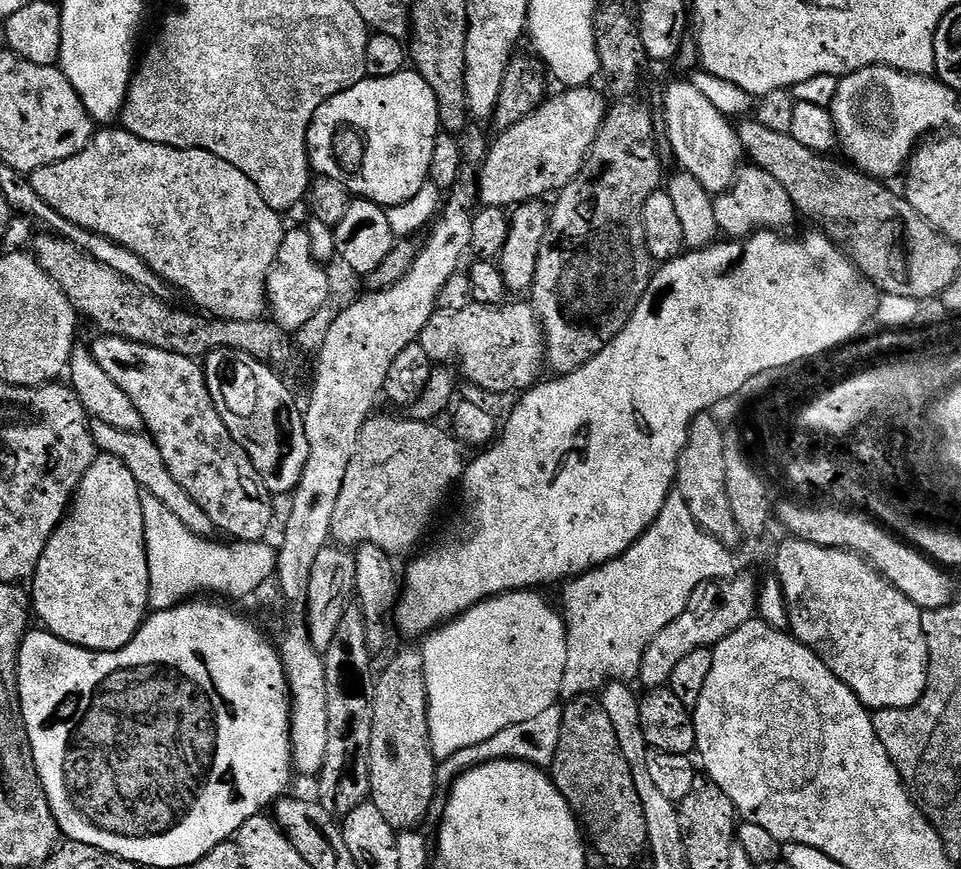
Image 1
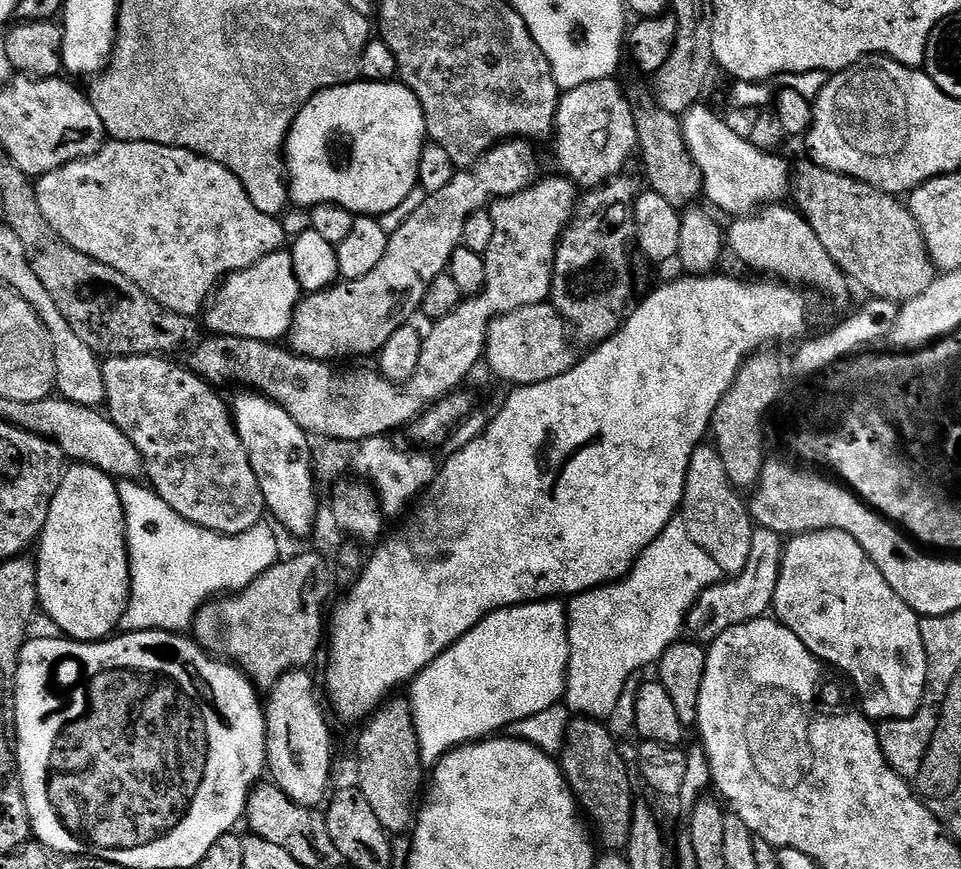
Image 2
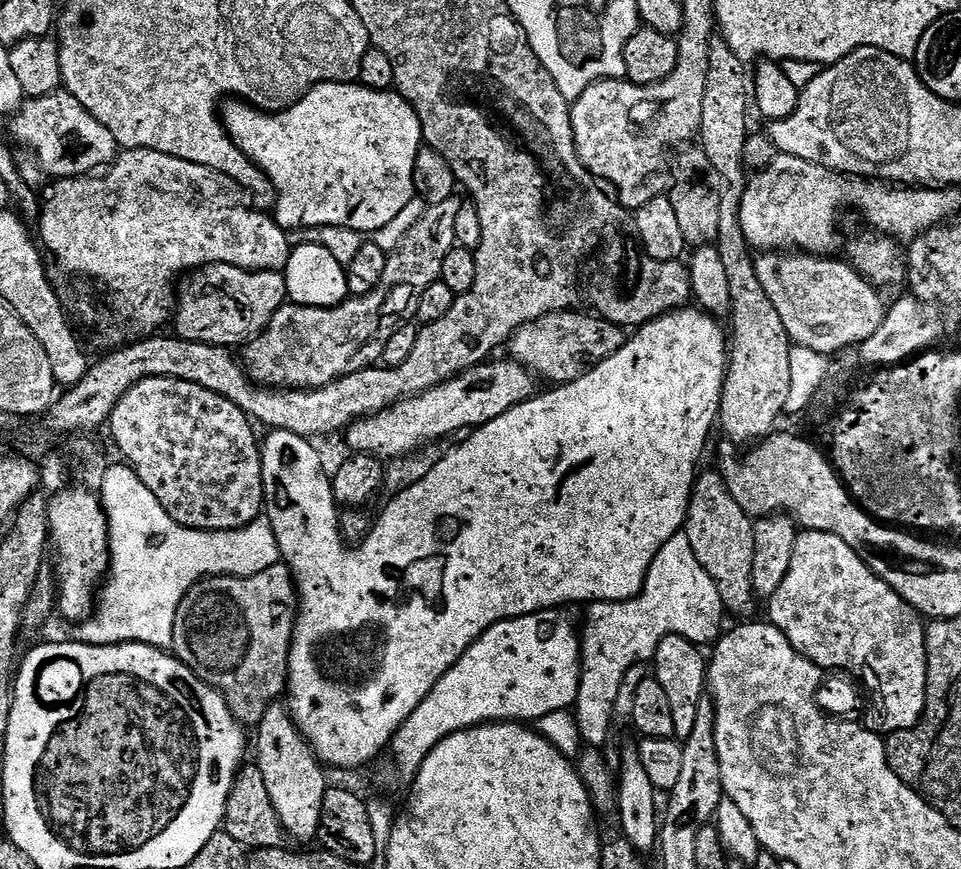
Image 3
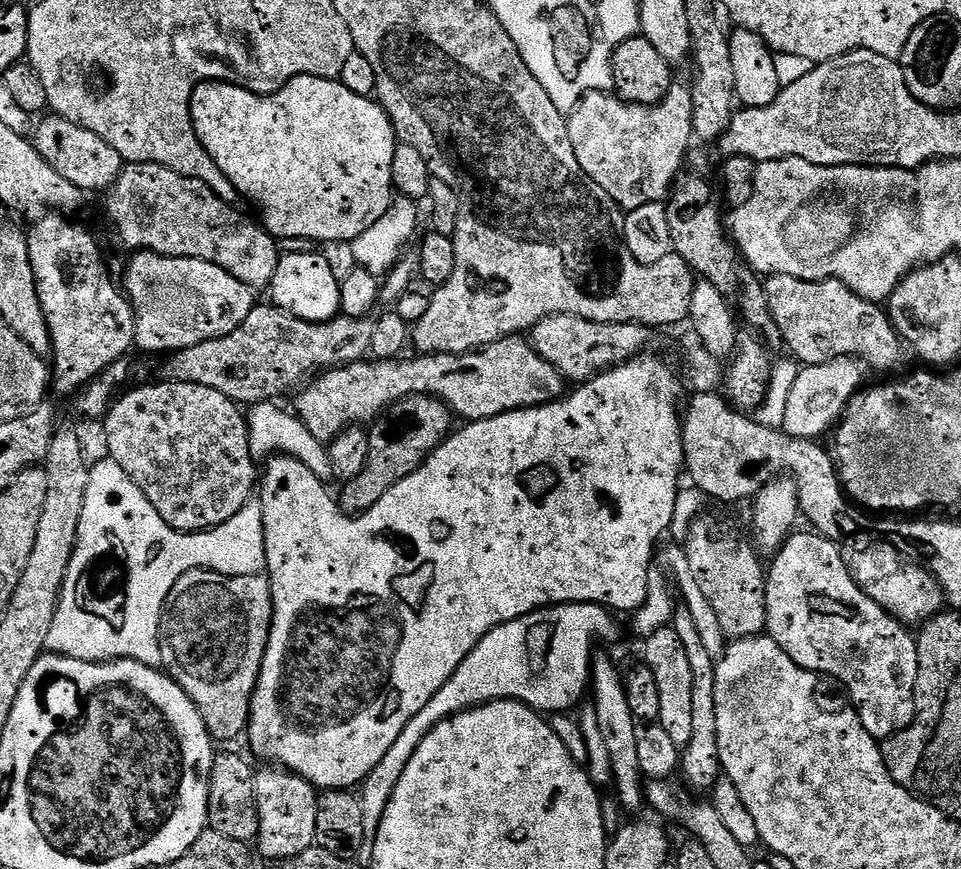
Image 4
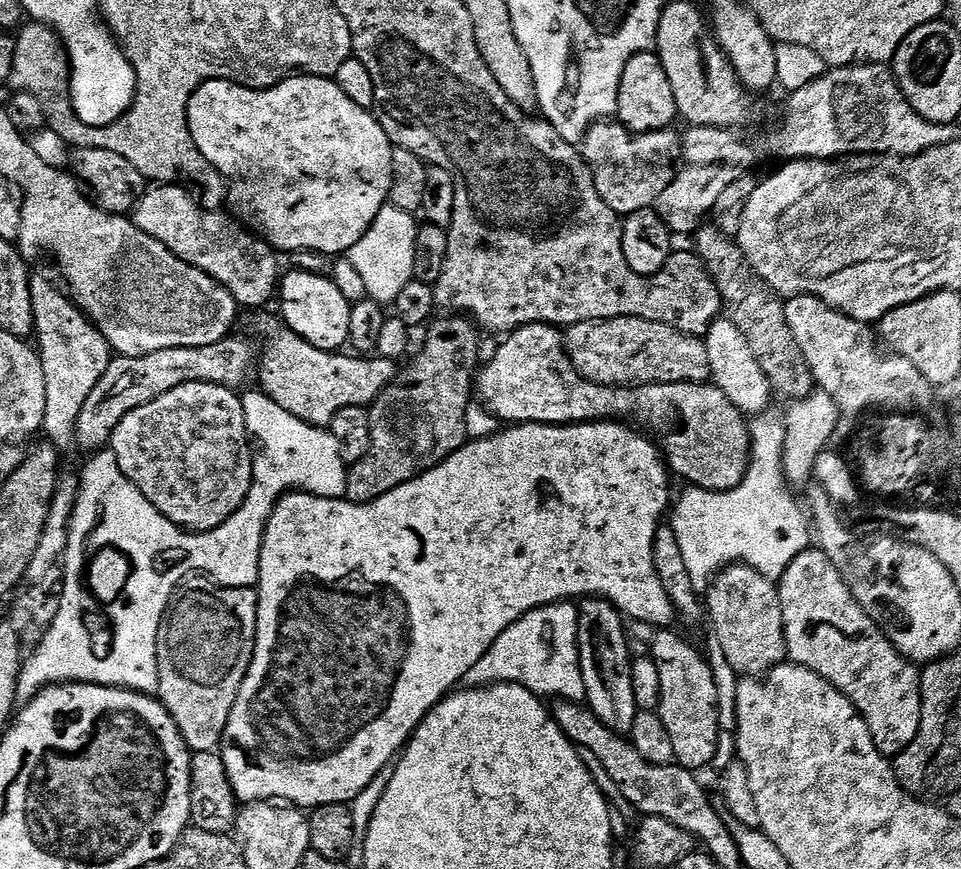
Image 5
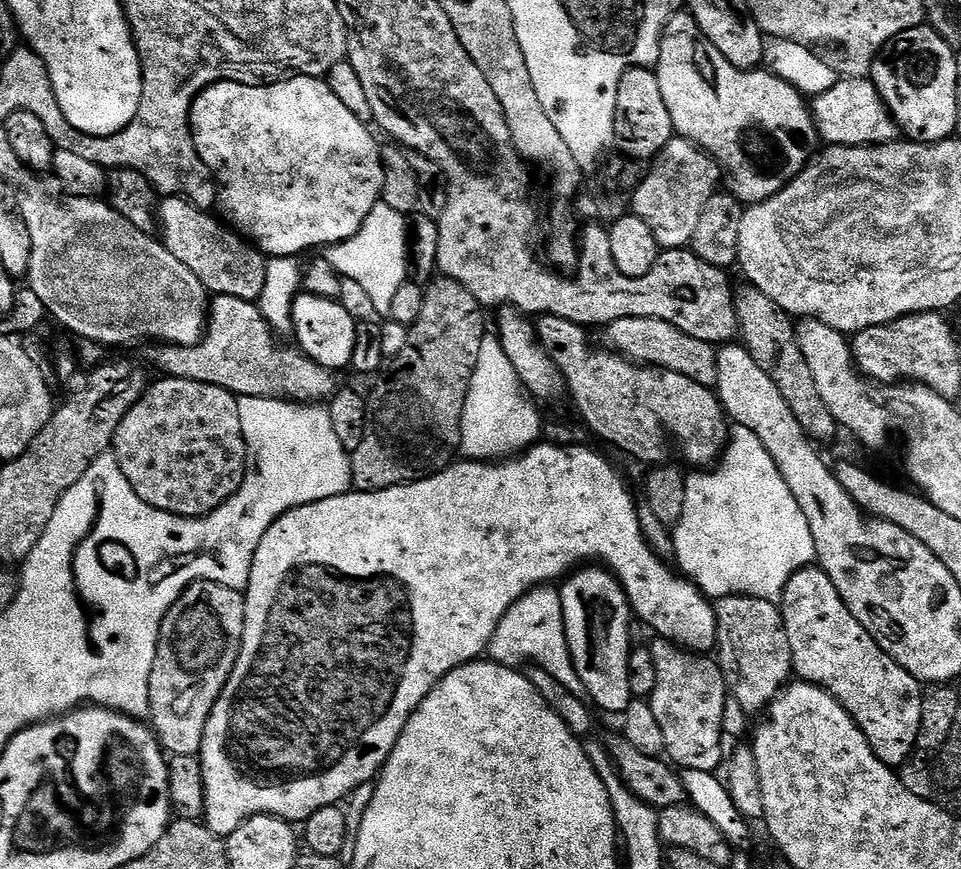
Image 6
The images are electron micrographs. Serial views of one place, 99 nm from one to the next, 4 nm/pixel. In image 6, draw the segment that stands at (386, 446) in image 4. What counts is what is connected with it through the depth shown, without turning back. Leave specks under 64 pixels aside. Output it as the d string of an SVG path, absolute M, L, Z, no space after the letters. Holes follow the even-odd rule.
M447 278L433 279L425 287L424 293L426 303L422 306L422 315L408 329L406 346L387 365L386 371L379 377L381 380L373 386L372 393L367 393L366 434L362 445L349 457L355 491L377 492L435 476L453 463L453 456L459 451L461 420L470 390L470 378L474 378L482 338L486 334L486 312L478 298L466 290L466 286Z

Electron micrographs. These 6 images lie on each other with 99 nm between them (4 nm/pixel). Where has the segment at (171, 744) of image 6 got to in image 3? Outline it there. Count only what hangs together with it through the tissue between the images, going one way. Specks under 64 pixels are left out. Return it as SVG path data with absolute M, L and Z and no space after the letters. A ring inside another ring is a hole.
M281 562L253 576L209 576L184 595L174 618L171 653L195 672L206 684L211 684L224 696L241 725L259 725L272 703L281 699L288 680L288 649L296 625L298 593L292 569Z

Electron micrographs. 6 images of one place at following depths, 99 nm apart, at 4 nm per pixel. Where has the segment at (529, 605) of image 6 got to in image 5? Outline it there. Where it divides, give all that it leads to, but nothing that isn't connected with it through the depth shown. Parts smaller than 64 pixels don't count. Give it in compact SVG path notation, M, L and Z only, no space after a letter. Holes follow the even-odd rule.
M575 603L547 604L527 612L500 635L474 662L466 677L472 686L489 684L521 684L541 698L583 701L586 697L586 682L582 682L580 665L580 610Z

